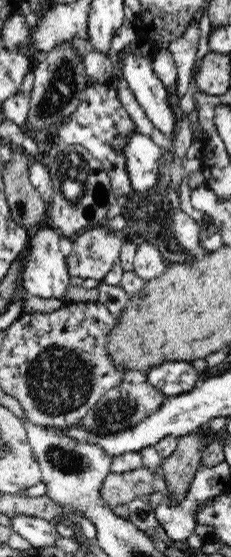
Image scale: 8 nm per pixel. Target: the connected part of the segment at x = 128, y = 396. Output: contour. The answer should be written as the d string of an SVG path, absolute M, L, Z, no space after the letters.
M124 380L102 396L97 404L88 410L84 418L78 420L75 424L82 427L82 429L86 429L88 433L98 436L116 434L131 429L145 418L148 418L150 414L156 412L162 406L162 402L166 400L166 397L156 387L150 385L147 380L139 384Z

